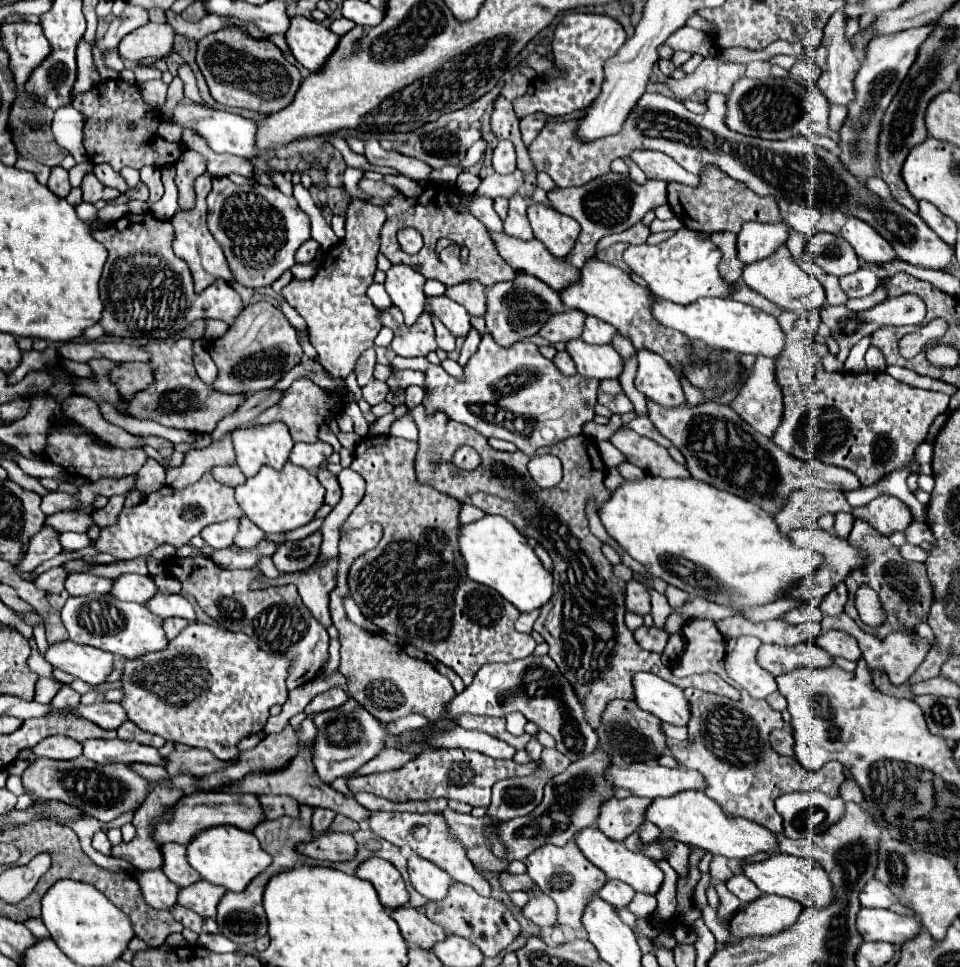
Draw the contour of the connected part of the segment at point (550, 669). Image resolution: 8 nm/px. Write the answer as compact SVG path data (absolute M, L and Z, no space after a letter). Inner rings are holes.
M529 655L511 663L483 665L477 671L473 683L465 687L465 691L459 693L447 707L449 715L471 713L505 717L515 711L523 713L525 719L535 723L539 729L551 733L557 741L557 751L561 751L571 761L577 761L597 749L597 733L589 727L589 723L585 723L579 699L575 699L571 685L565 683L565 677L553 659L549 659L549 655Z

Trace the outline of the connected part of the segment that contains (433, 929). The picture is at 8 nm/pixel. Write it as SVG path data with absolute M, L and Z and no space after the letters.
M401 907L401 911L389 911L389 915L397 921L401 935L411 947L431 951L435 943L447 937L437 923L433 923L431 919L427 919L423 911L417 911L413 907Z

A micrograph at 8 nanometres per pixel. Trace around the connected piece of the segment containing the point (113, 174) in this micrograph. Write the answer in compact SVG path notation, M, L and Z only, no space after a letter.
M103 163L103 165L95 165L95 177L97 177L103 185L115 187L119 193L127 193L127 191L129 191L125 179L123 179L117 171L113 171L109 165L105 165L105 163Z

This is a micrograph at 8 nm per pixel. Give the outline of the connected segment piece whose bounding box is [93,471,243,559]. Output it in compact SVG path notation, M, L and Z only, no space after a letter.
M207 471L197 483L185 489L173 489L169 485L145 497L143 503L135 507L125 507L119 515L117 525L101 529L93 547L101 553L109 553L119 559L135 559L141 555L149 555L155 547L169 543L175 549L189 543L191 537L199 535L207 525L221 523L227 519L241 519L243 509L235 501L235 491L227 485L221 485L213 479L213 473Z

